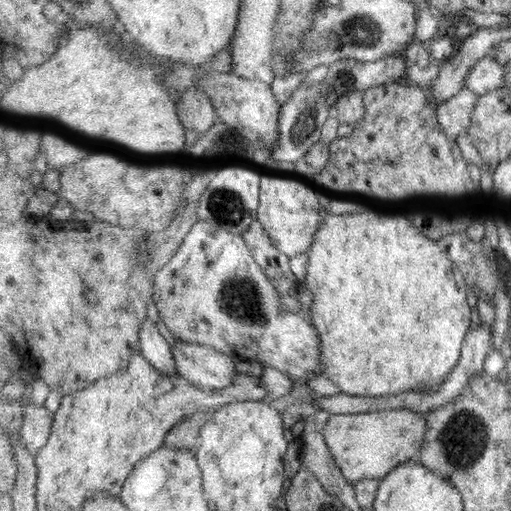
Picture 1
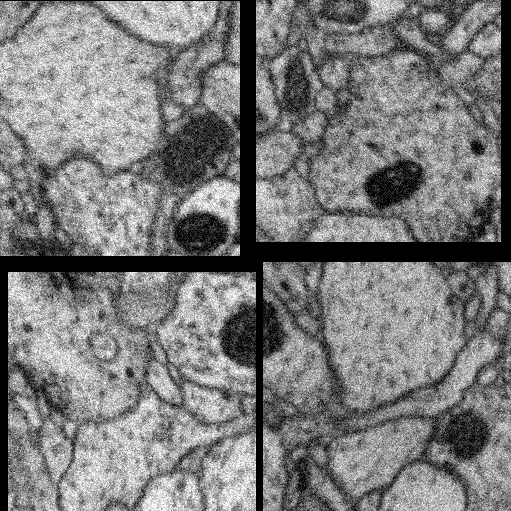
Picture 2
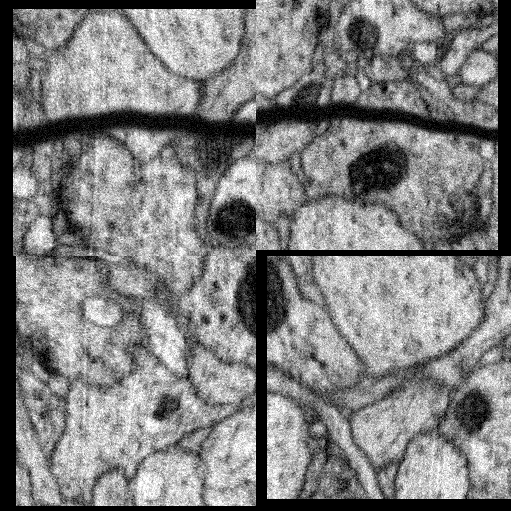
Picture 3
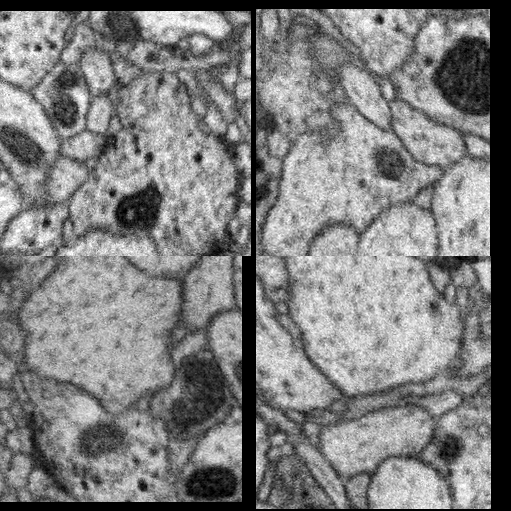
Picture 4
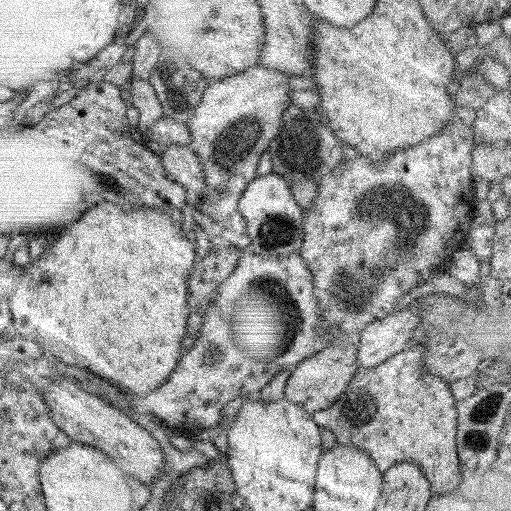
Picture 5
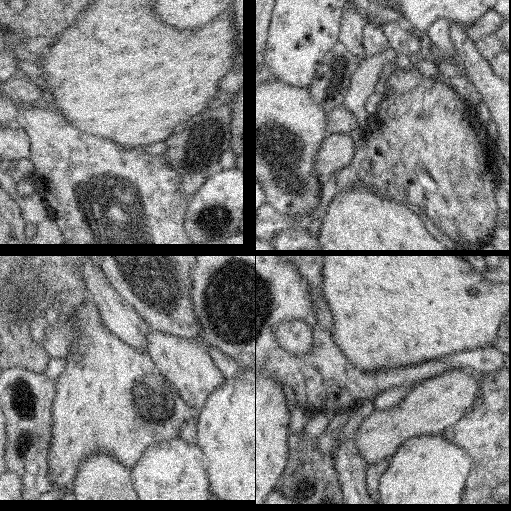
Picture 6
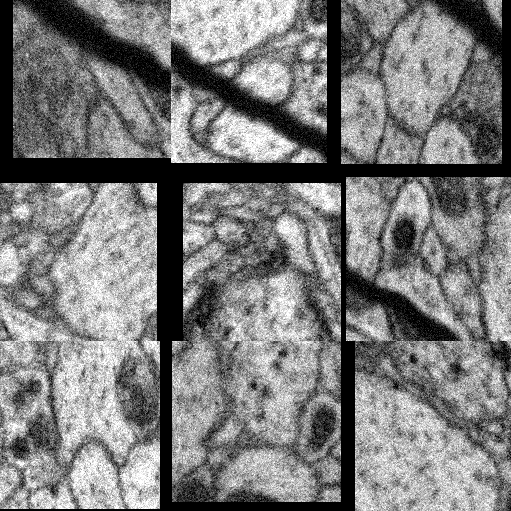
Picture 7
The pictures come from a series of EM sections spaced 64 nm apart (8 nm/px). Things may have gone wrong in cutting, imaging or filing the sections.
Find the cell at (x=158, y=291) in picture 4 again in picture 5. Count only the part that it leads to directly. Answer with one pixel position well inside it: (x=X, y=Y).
(x=389, y=76)

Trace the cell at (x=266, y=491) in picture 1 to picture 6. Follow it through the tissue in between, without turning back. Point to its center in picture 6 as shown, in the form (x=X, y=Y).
(x=246, y=430)

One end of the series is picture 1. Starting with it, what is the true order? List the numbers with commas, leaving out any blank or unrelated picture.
1, 2, 3, 4, 5, 6, 7

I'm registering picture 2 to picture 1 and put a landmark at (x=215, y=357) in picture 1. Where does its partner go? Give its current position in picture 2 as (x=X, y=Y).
(x=225, y=397)

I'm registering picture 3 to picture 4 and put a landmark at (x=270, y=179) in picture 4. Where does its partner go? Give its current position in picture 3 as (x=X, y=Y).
(x=56, y=412)

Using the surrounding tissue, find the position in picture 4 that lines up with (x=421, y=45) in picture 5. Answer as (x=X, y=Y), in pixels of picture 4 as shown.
(x=68, y=295)

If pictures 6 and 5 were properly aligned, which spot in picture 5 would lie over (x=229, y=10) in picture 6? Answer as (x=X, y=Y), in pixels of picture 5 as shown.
(x=304, y=5)

